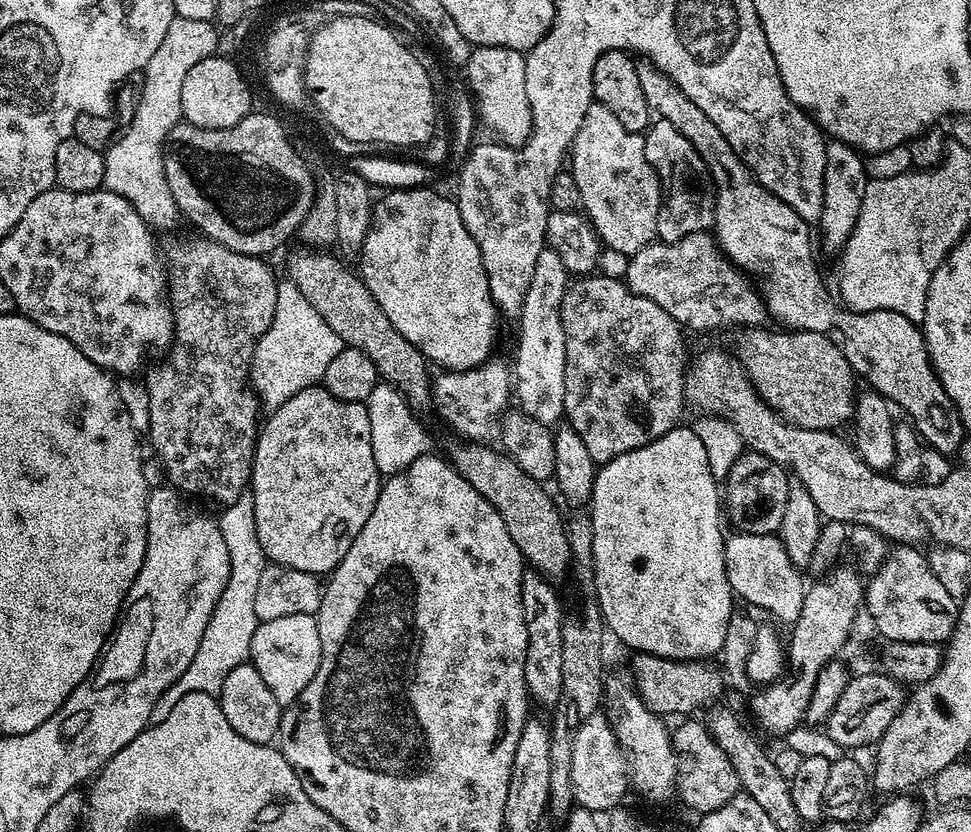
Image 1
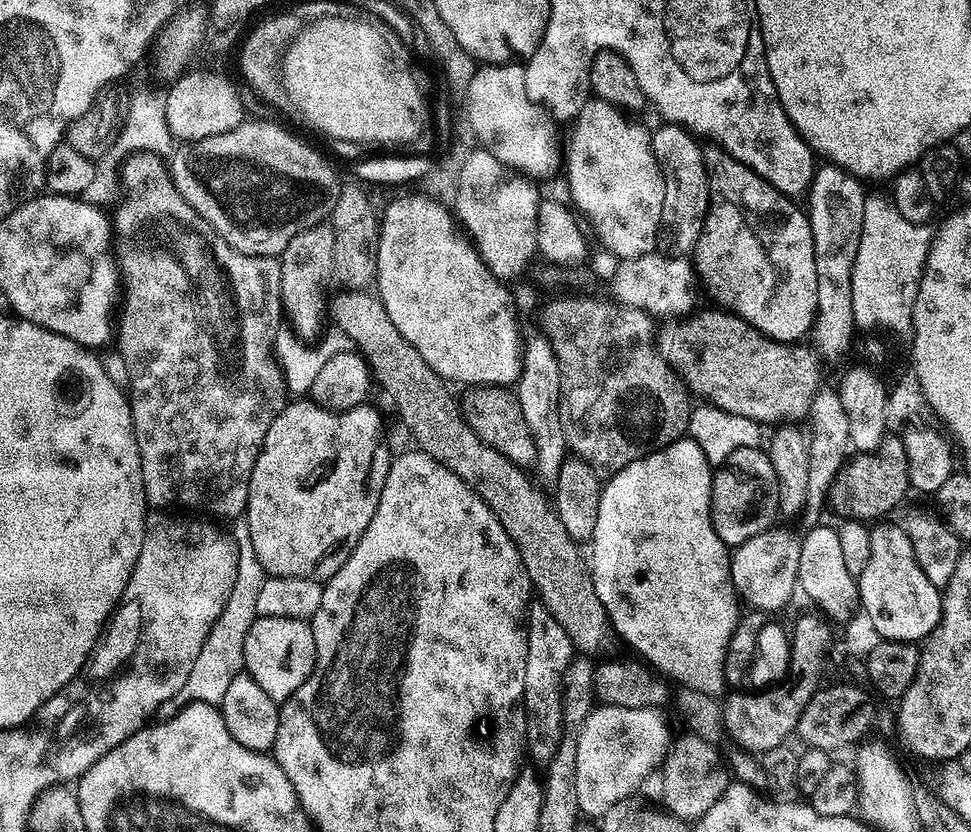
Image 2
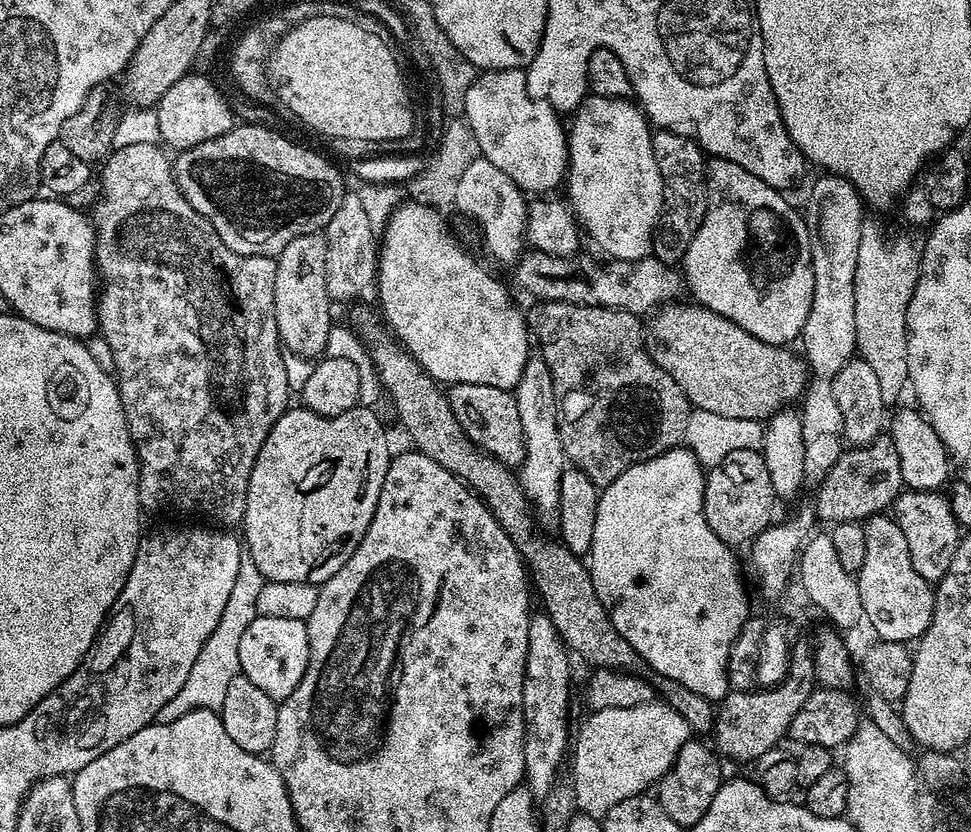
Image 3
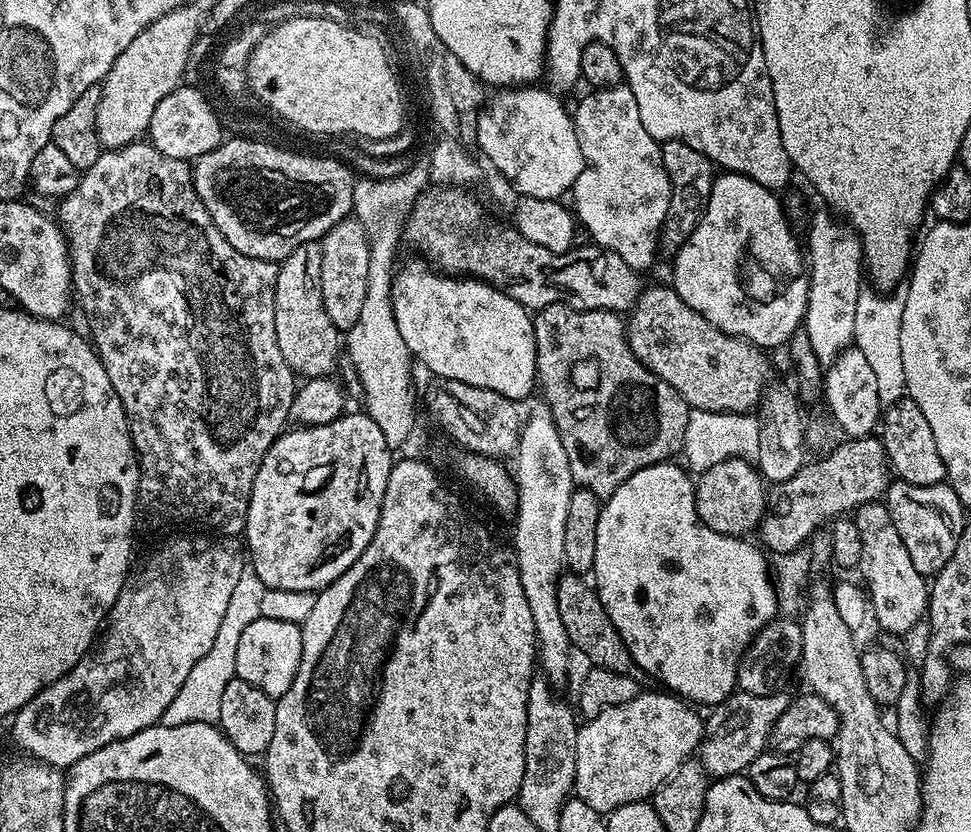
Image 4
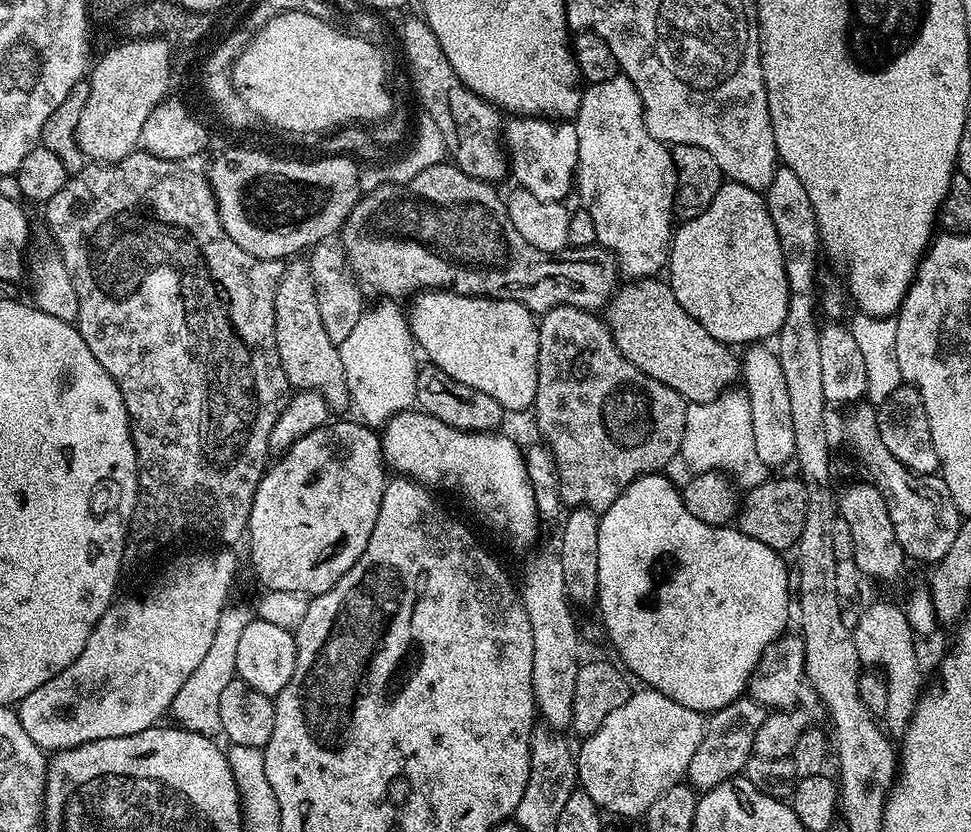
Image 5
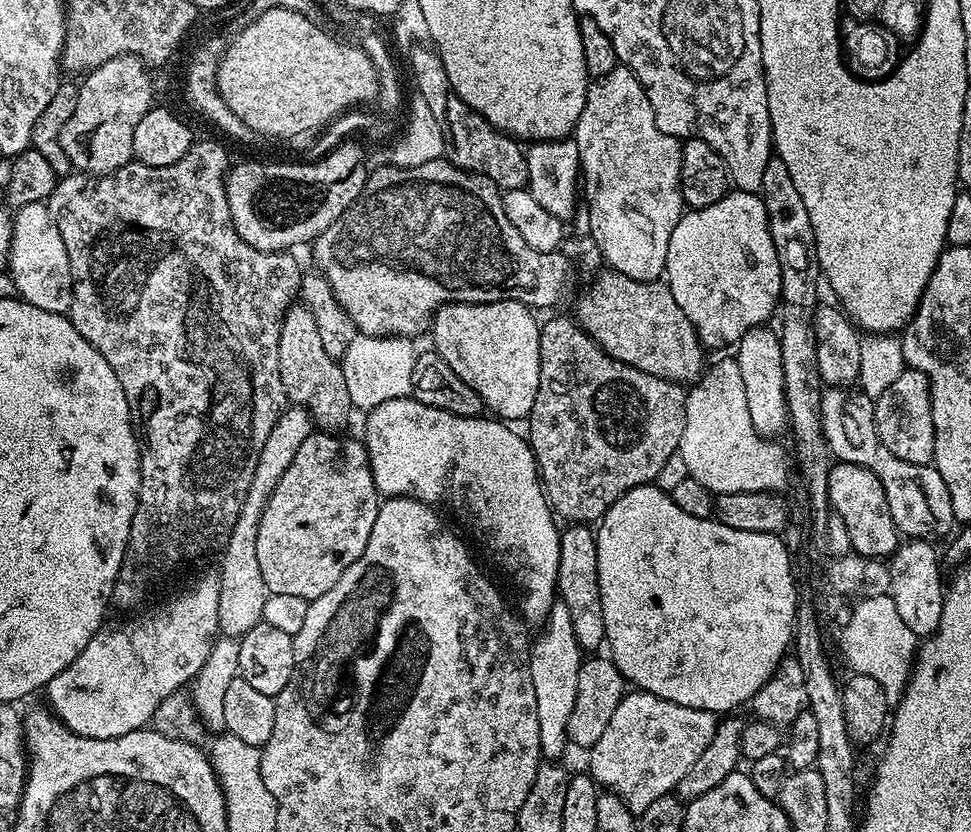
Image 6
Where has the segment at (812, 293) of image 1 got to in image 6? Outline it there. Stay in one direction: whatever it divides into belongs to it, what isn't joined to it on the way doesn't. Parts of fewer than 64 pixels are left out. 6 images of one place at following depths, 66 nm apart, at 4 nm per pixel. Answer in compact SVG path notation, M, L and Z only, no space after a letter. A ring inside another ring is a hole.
M729 190L710 206L685 211L678 226L674 226L674 234L670 234L666 283L705 349L735 346L750 329L767 325L768 319L778 312L782 274L778 270L778 253L774 250L774 238L770 238L763 199L756 192Z

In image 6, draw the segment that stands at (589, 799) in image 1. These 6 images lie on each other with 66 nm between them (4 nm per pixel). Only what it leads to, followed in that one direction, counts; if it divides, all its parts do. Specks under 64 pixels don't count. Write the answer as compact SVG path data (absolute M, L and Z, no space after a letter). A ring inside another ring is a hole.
M629 691L622 702L618 702L618 710L614 710L602 738L598 738L596 745L587 753L587 771L601 789L618 797L632 813L643 814L650 802L679 789L690 766L694 766L694 762L698 762L698 758L702 758L702 754L710 746L717 723L717 713L675 704L649 692Z

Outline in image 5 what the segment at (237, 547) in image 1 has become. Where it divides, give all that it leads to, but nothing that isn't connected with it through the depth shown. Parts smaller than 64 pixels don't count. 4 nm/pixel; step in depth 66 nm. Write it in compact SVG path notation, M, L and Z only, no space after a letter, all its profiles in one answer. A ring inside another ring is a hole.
M240 604L237 608L232 607L225 607L220 616L218 630L214 630L214 639L210 642L208 652L198 665L198 670L193 670L190 678L182 682L182 690L174 694L174 702L170 709L171 723L185 728L187 732L213 738L219 737L222 733L222 690L226 690L226 686L230 686L230 682L237 679L238 641L242 638L242 630L246 630L246 626L254 618L251 611L248 613L246 605Z

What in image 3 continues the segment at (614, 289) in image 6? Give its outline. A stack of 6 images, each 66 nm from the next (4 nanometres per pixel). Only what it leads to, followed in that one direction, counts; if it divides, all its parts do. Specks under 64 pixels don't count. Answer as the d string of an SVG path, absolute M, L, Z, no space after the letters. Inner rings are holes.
M669 302L647 317L644 348L650 358L654 358L654 362L662 366L674 382L678 382L693 409L710 410L710 414L722 414L722 418L764 422L775 412L795 405L803 397L808 386L809 367L799 355L796 357L791 352L791 347L762 342L762 338L754 338L754 334L742 330L742 326L730 318L722 318L722 314L714 314L695 302L680 303Z

